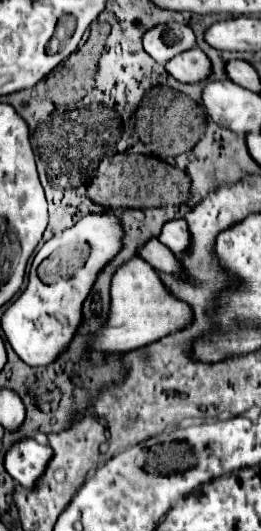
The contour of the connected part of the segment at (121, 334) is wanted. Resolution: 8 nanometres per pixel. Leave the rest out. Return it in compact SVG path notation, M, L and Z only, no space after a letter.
M134 257L122 265L112 279L112 305L110 317L102 331L96 335L96 345L106 351L134 351L174 335L194 321L192 307L178 299L160 279L158 271L150 267L142 257Z

